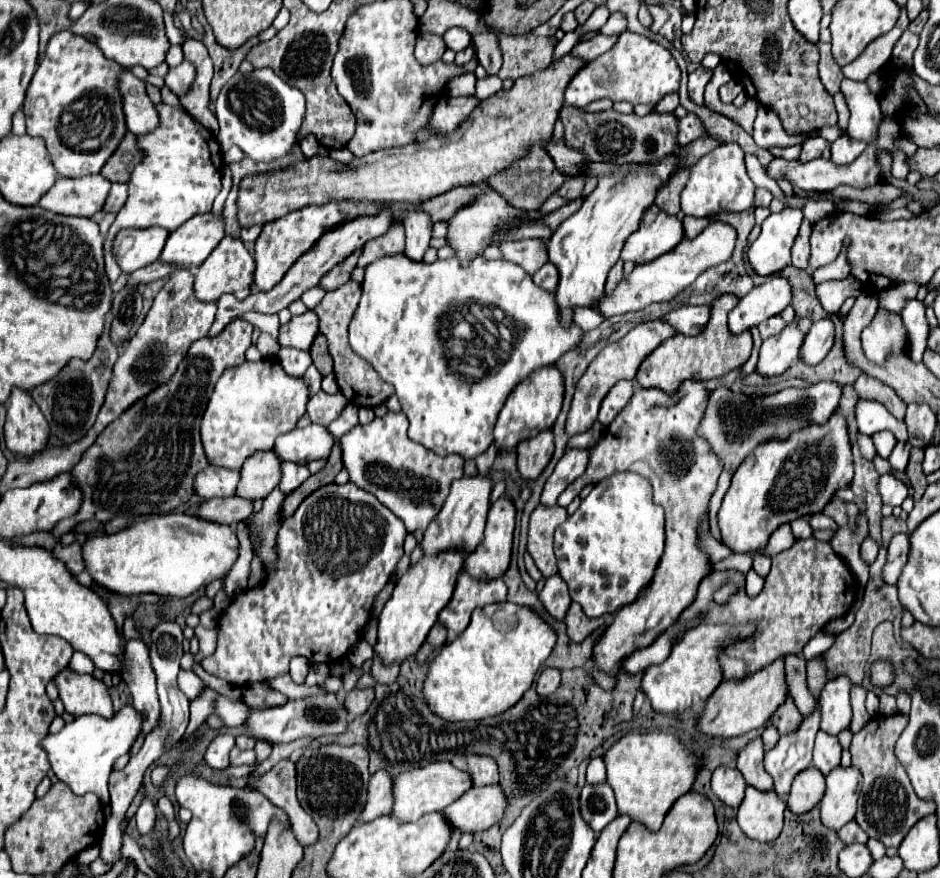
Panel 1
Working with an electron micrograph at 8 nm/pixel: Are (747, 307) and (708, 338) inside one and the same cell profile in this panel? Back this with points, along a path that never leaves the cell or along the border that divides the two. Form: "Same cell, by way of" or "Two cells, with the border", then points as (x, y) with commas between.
Two cells, with the border (739, 299), (736, 307), (728, 314), (729, 329), (732, 331), (732, 334), (741, 334), (746, 330), (750, 330)

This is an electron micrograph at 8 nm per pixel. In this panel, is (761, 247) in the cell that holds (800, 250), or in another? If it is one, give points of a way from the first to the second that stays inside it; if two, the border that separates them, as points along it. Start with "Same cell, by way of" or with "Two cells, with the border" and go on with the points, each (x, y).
Two cells, with the border (791, 263), (791, 247), (792, 244), (795, 242), (802, 220), (805, 217)

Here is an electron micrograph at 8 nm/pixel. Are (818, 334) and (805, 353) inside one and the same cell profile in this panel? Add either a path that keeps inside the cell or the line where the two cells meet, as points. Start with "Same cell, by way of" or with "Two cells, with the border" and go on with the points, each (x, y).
Same cell, by way of (813, 344)

